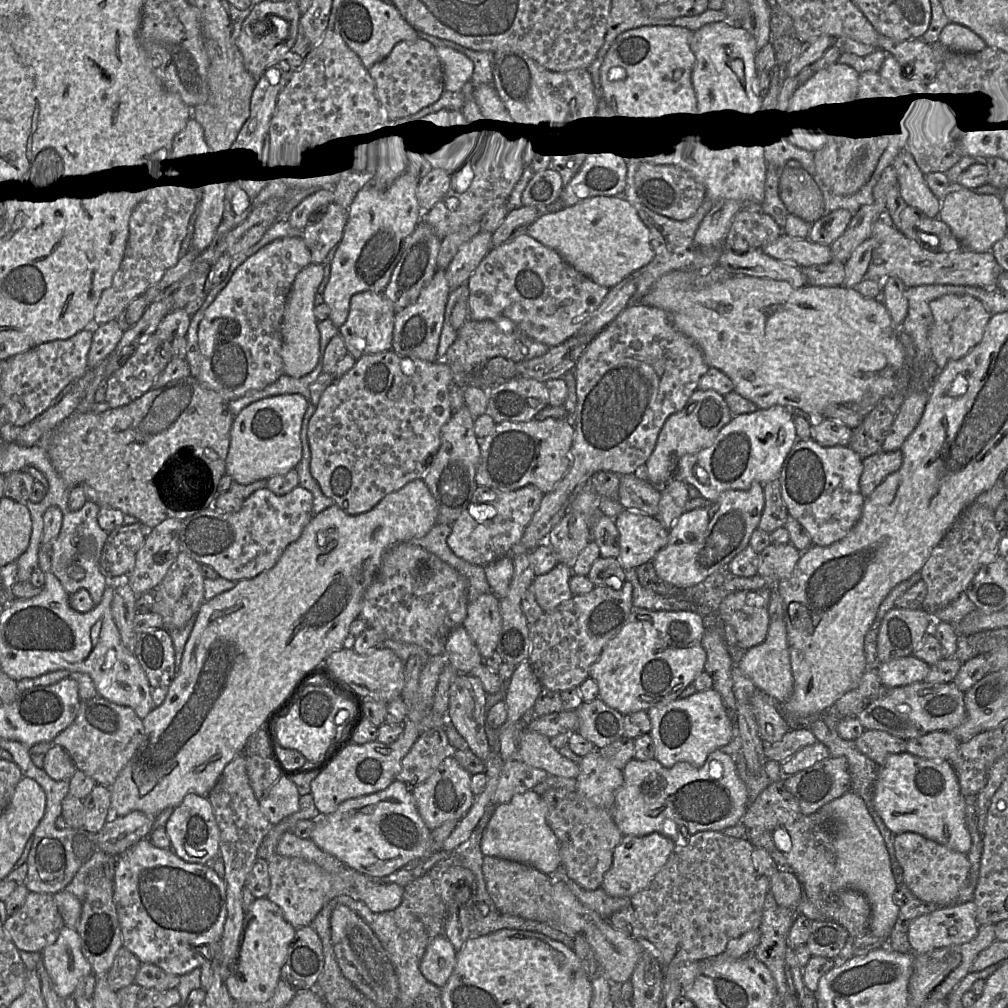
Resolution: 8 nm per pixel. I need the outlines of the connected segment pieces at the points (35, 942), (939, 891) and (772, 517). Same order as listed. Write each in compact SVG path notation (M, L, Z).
M29 892L21 909L4 922L19 951L41 952L56 942L65 927L52 894Z
M914 832L895 835L893 844L903 871L904 882L911 892L927 903L938 906L952 905L969 876L970 862L967 855Z
M774 479L763 485L764 509L758 528L771 533L786 523L787 508L781 496L779 479Z

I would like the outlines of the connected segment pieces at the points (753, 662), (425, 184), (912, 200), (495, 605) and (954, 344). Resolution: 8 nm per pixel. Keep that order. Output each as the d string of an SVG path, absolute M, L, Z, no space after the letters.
M783 619L770 620L765 640L747 649L737 664L737 669L748 677L757 689L764 692L776 702L786 703L793 693L794 679L790 665L786 624Z
M433 169L418 183L417 198L423 212L431 210L446 195L457 176L447 170Z
M903 150L895 162L901 196L912 207L930 218L939 218L942 201L929 188L925 174L917 165L911 150Z
M485 593L469 602L462 626L482 658L490 658L496 653L502 628L499 599L492 593Z
M947 294L931 301L929 306L933 322L928 341L935 367L941 370L950 361L968 354L980 342L991 314L980 300L970 295Z

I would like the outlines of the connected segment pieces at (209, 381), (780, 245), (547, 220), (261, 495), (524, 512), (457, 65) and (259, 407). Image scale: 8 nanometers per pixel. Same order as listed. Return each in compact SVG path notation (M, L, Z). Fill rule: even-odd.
M300 235L271 242L237 267L230 282L216 296L199 324L201 366L196 378L203 386L233 401L251 390L270 385L284 374L281 328L285 304L297 274L311 263L310 250Z
M786 233L763 247L763 252L781 260L792 260L801 267L824 264L832 261L831 248L810 241L808 238L797 238Z
M623 196L589 198L558 212L541 215L526 234L557 251L577 271L609 289L648 265L654 257L648 228Z
M299 485L285 495L276 495L268 488L262 488L245 499L238 512L226 513L210 506L182 520L180 550L199 564L212 567L222 578L235 582L251 579L272 568L286 547L300 537L313 517L312 506L312 493Z
M478 486L467 508L452 524L452 532L447 538L449 548L465 562L482 567L509 556L512 547L519 542L539 508L544 495L545 493L534 486L513 491Z
M436 47L437 55L443 67L444 89L459 92L471 79L473 62L463 53L449 47Z
M298 393L283 394L256 401L235 416L230 431L226 474L248 485L295 469L302 458L300 432L308 408L307 399Z

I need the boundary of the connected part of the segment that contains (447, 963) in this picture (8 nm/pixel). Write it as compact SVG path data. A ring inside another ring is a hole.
M444 933L436 936L427 946L420 962L423 976L442 988L456 965L456 950Z

